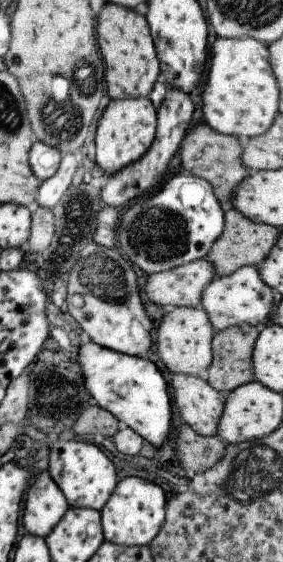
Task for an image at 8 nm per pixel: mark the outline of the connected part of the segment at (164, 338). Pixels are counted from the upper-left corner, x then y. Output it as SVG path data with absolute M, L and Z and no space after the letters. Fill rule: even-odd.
M167 308L156 327L156 337L153 337L156 341L156 355L172 374L203 376L212 359L211 341L215 333L202 308Z

